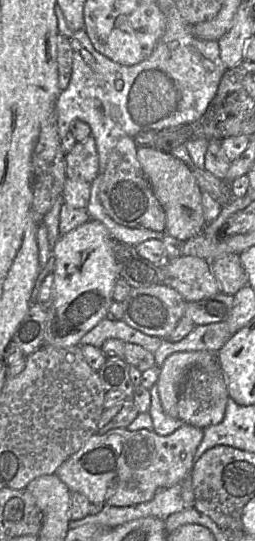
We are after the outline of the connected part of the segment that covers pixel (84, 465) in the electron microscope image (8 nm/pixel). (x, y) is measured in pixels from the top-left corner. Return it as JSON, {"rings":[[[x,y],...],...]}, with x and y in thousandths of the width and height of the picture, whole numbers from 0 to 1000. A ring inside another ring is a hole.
{"rings":[[[718,782],[706,791],[659,806],[627,806],[604,797],[439,793],[408,804],[376,802],[220,871],[220,876],[278,906],[333,915],[365,932],[404,935],[494,937],[592,926],[639,902],[714,895],[737,884],[761,860],[761,841],[792,815],[796,793]]]}

